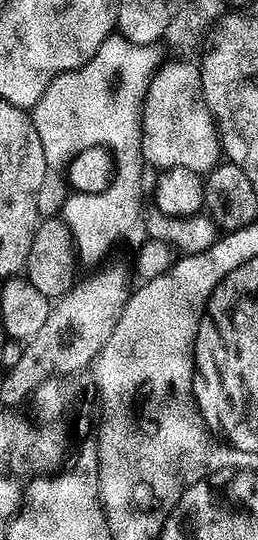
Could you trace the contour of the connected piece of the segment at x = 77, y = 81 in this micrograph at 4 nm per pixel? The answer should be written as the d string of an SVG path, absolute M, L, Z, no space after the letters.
M112 34L106 42L102 42L102 46L98 46L98 50L94 54L94 58L90 58L90 62L86 62L81 68L75 68L73 72L63 72L58 74L50 82L50 86L46 88L42 94L42 98L37 102L35 108L31 109L30 115L34 122L34 130L38 130L38 138L42 138L42 150L46 154L46 162L49 169L56 170L56 168L63 169L78 153L87 148L106 148L112 154L112 181L110 186L106 186L106 190L102 190L98 194L72 194L69 195L68 205L64 208L62 219L70 234L72 235L72 243L76 247L76 256L79 263L96 264L99 260L104 260L108 256L108 251L131 230L132 227L139 225L142 220L142 199L140 195L144 192L144 171L146 165L144 163L144 155L142 154L142 136L140 134L140 107L144 105L144 94L150 84L150 78L156 73L156 69L160 67L162 61L165 59L166 52L159 43L148 45L134 45L130 41L123 38L119 34Z

